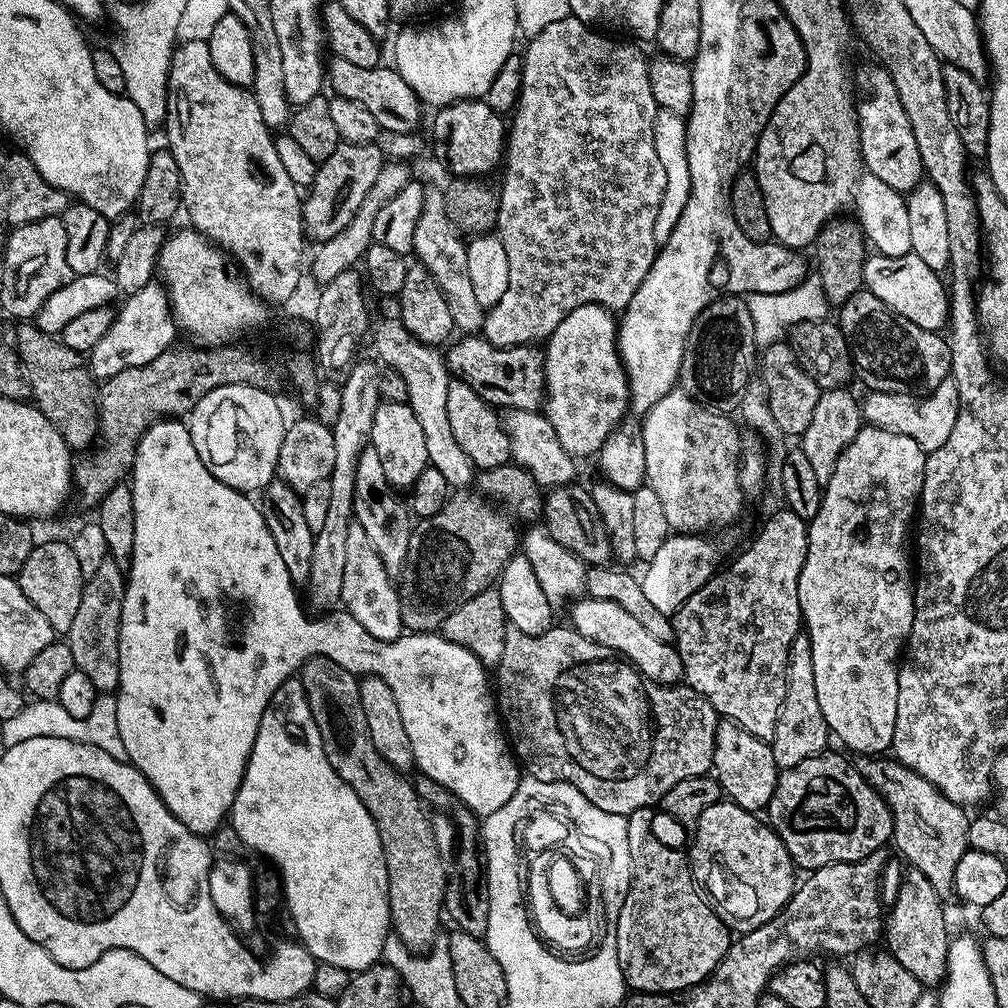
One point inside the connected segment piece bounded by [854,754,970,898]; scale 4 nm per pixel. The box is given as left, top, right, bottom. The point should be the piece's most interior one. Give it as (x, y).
(931, 831)

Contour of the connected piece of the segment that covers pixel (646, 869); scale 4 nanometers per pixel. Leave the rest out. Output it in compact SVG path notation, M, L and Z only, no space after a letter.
M639 808L627 816L626 838L630 842L632 881L616 923L618 962L622 966L624 982L629 989L671 994L702 983L720 965L722 958L728 953L730 930L712 911L711 903L698 891L690 860L678 849L663 844L656 837L656 832L652 829L652 814L652 808Z

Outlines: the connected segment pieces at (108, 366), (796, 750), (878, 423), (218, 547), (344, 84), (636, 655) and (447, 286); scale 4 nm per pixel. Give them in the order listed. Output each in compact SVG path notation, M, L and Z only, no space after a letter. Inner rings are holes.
M151 282L124 301L120 312L118 308L118 318L113 319L110 330L102 334L98 346L94 346L86 356L89 371L100 382L110 379L114 374L122 374L122 370L154 362L158 354L173 347L175 340L172 339L178 336L178 325L168 302L168 289L163 283Z
M810 658L796 659L789 659L788 662L786 698L782 702L774 738L770 742L774 762L780 770L793 768L806 758L820 755L829 747L830 741L828 723L826 718L822 718L822 706L818 706L818 690L814 690L814 662Z
M948 375L933 392L920 399L915 396L899 396L893 392L869 391L867 395L868 397L863 397L862 400L863 419L871 427L885 428L914 438L914 442L918 442L918 446L926 454L938 450L938 446L942 446L942 442L950 438L950 430L954 430L954 422L960 409L958 386L951 375Z
M169 418L166 420L159 420L154 426L150 426L146 430L146 434L138 442L136 447L136 457L132 463L132 470L130 473L130 487L132 490L132 497L134 498L134 554L132 555L132 563L128 565L126 569L126 583L124 585L124 601L122 602L122 618L120 619L120 641L118 642L118 654L120 655L120 687L116 689L114 693L114 701L116 707L117 716L117 728L118 734L121 736L122 746L125 747L125 754L127 759L130 761L133 768L136 768L145 779L148 780L149 784L152 785L152 789L156 791L156 795L159 796L160 801L164 803L169 810L174 814L174 818L178 818L196 835L207 837L216 831L217 828L221 827L225 823L226 817L231 813L232 803L234 798L238 794L240 789L240 783L244 777L244 771L248 765L248 759L252 753L252 747L254 746L254 738L258 734L258 726L260 725L260 719L262 714L266 710L266 706L272 701L272 696L278 690L278 686L282 686L282 682L293 679L299 673L300 669L303 668L304 664L313 658L323 658L334 662L338 666L342 666L342 670L352 673L357 678L363 678L366 676L377 676L382 678L386 682L386 686L390 686L390 690L394 694L394 702L398 702L398 714L402 714L402 726L406 726L406 738L410 738L410 746L414 750L414 758L416 759L415 767L421 768L430 779L436 784L441 784L448 792L453 792L466 807L472 812L477 812L480 818L494 814L494 810L498 810L502 806L506 806L506 802L510 800L514 794L514 790L518 790L520 781L522 779L522 768L518 763L511 747L510 741L506 735L506 729L502 723L502 717L498 711L498 705L494 695L493 685L490 683L490 672L487 667L469 650L469 648L463 648L458 646L454 642L450 642L444 636L437 634L436 632L413 632L411 634L402 634L396 640L379 640L374 638L370 634L366 634L366 630L362 630L362 622L358 622L358 618L354 618L348 612L343 610L332 610L324 616L321 620L308 620L303 610L300 609L300 600L296 597L298 592L297 585L293 584L290 574L286 570L286 562L282 562L281 556L278 555L278 546L274 546L274 538L270 538L270 530L266 530L266 522L264 516L261 514L258 507L257 501L251 495L234 490L230 486L226 486L222 482L218 482L218 478L214 478L214 474L210 474L210 470L206 470L206 466L202 462L202 458L198 458L198 450L194 450L194 442L190 438L188 433L187 423L181 422L176 418Z
M332 56L331 59L327 61L326 64L326 76L330 81L330 88L332 84L332 92L335 95L341 96L342 98L350 98L350 102L358 102L362 106L366 106L366 110L370 110L370 114L374 114L374 118L378 122L378 126L388 134L396 133L398 135L406 135L408 133L415 133L417 131L418 126L420 124L420 108L422 109L422 101L414 94L414 90L410 90L410 86L402 77L400 77L400 73L396 71L395 67L392 66L381 66L379 68L363 68L362 66L354 66L354 62L346 62L346 58L342 58L341 56Z
M585 595L571 605L571 612L571 627L575 628L578 634L582 634L582 638L590 638L590 642L598 642L598 646L606 646L617 656L629 660L647 680L656 684L678 684L683 681L684 667L675 643L667 644L654 638L654 634L649 634L646 626L642 626L638 618L622 610L618 602Z
M427 187L424 191L422 217L414 230L413 253L430 270L450 309L453 327L465 335L475 335L484 326L485 309L478 304L468 271L467 243L446 214L443 189Z

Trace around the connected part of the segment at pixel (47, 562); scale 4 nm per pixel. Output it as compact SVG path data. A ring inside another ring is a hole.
M48 540L45 544L37 543L32 549L30 558L18 573L18 581L26 598L38 608L56 634L67 634L74 623L74 614L78 602L82 602L82 590L86 577L74 558L71 543L60 540Z

